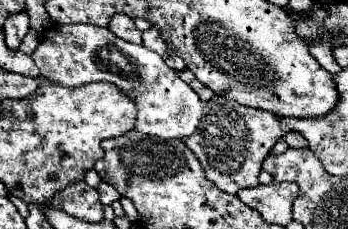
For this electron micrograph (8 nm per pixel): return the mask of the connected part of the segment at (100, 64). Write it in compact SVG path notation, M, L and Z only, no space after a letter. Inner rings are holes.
M92 24L52 26L42 32L42 42L34 50L32 60L36 62L40 76L56 84L80 86L98 80L116 84L136 102L136 130L144 134L158 138L186 138L198 128L204 102L196 96L196 92L180 80L178 72L166 66L160 54L140 44L126 42L108 28Z

